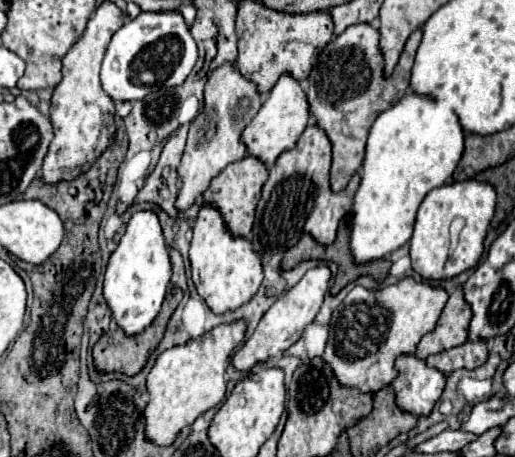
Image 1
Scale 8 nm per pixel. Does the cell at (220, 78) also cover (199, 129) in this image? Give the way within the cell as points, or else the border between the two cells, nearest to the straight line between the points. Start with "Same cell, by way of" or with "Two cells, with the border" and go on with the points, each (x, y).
Same cell, by way of (221, 110)

